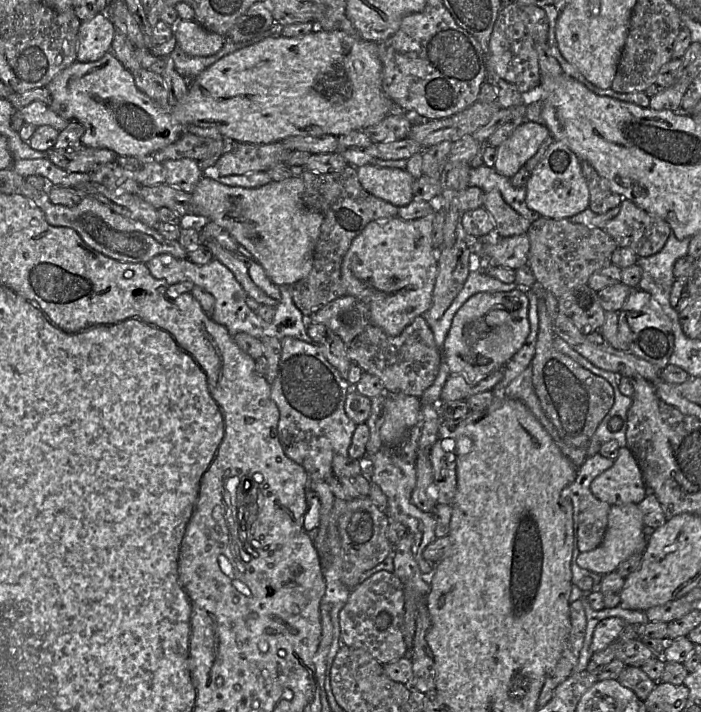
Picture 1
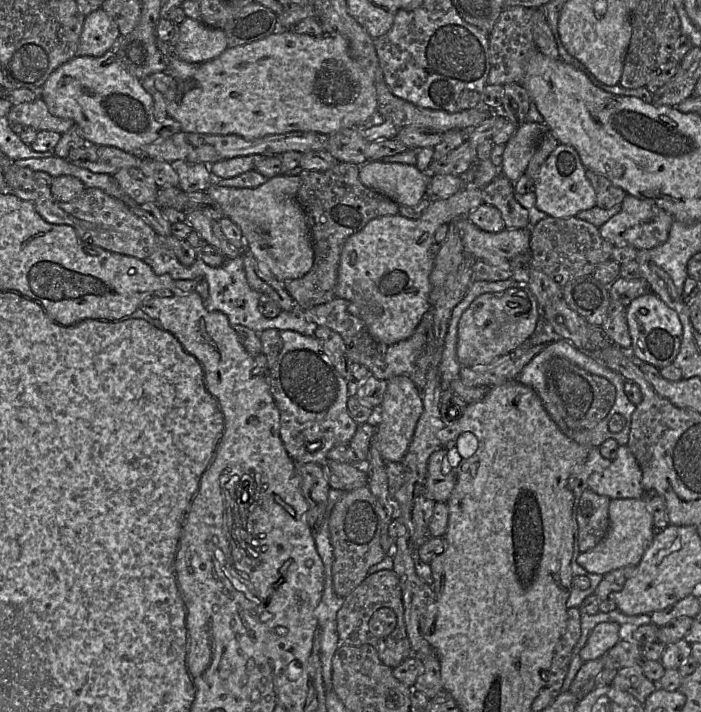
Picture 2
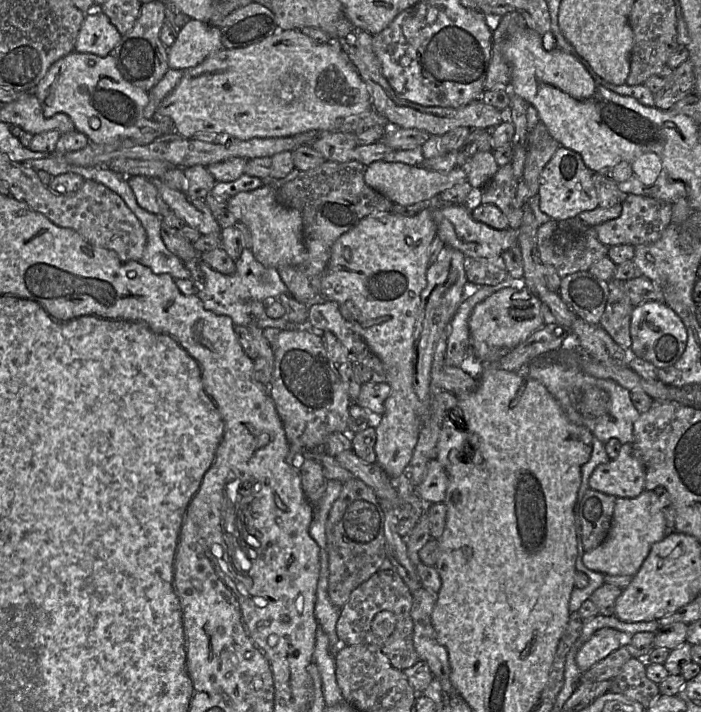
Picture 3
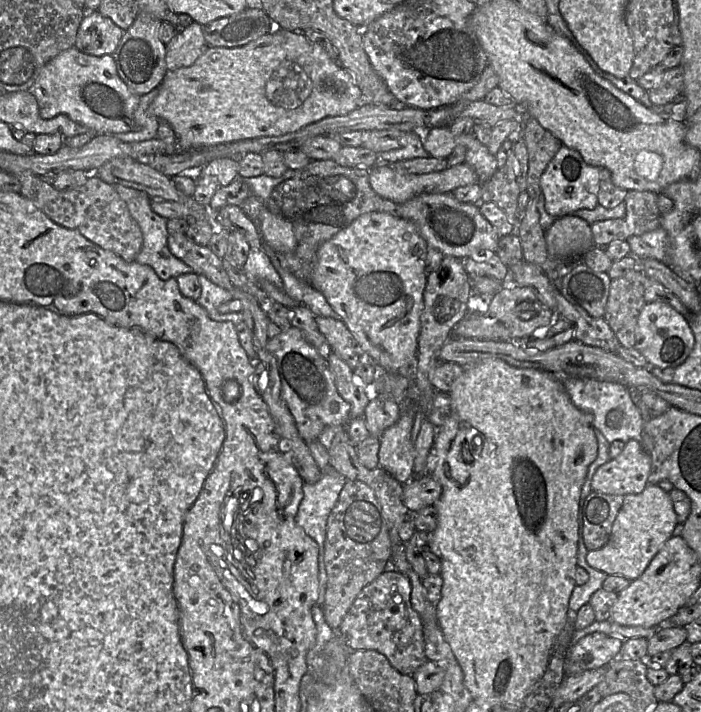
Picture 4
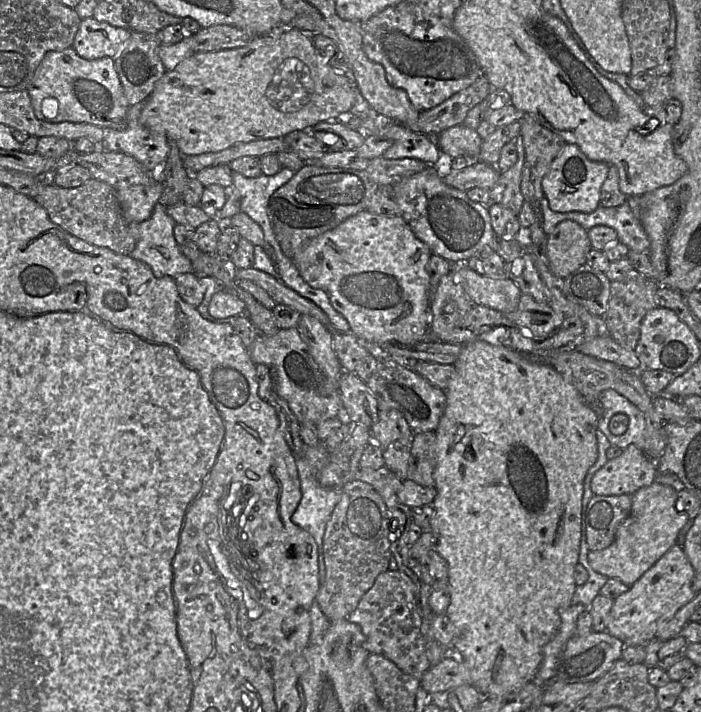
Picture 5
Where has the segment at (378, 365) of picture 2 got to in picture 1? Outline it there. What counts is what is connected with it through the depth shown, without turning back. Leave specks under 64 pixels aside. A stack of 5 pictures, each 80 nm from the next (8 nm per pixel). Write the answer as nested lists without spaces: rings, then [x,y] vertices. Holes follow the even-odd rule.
[[[343,295],[313,312],[308,317],[308,321],[324,324],[339,335],[344,342],[347,355],[351,362],[357,363],[364,372],[379,377],[386,392],[403,393],[420,398],[424,391],[433,384],[438,375],[442,361],[442,351],[437,347],[434,334],[422,315],[416,317],[401,334],[390,336],[371,322],[369,309],[365,303],[354,296]]]

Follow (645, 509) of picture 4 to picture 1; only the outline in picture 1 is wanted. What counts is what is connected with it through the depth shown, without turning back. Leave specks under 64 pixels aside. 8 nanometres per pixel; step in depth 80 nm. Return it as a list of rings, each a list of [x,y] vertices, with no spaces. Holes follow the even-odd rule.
[[[635,503],[612,505],[608,513],[608,525],[601,544],[595,549],[579,553],[577,564],[579,567],[605,575],[616,571],[619,564],[634,554],[643,554],[647,537],[644,534],[643,515]]]

